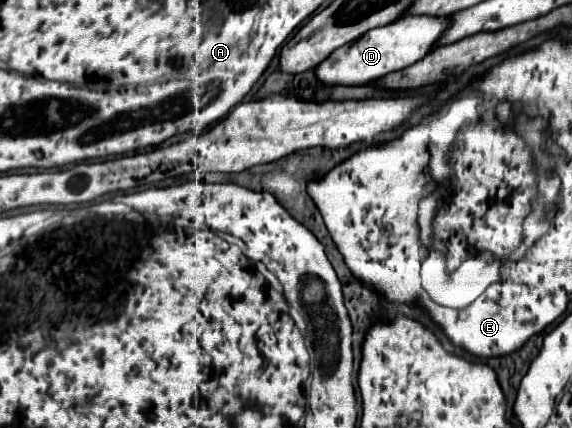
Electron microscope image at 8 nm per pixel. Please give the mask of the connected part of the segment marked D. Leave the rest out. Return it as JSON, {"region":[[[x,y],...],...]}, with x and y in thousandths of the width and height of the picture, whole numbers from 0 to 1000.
{"region":[[[706,37],[678,61],[654,65],[636,84],[629,84],[622,98],[601,103],[587,121],[580,121],[552,159],[552,178],[566,196],[601,196],[601,201],[643,196],[661,182],[671,182],[682,168],[713,159],[717,150],[738,140],[755,117],[762,93],[769,93],[787,51],[790,51],[787,37]]]}

